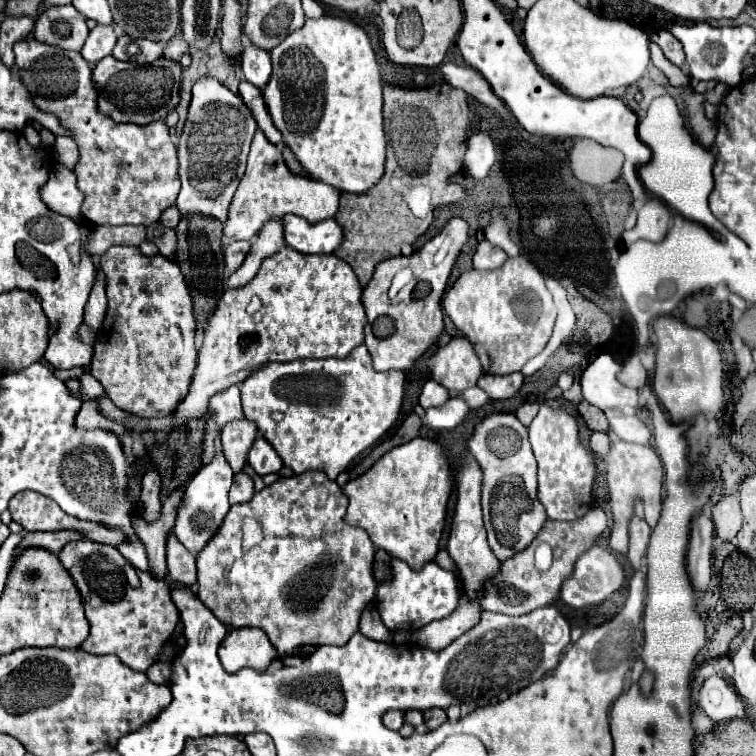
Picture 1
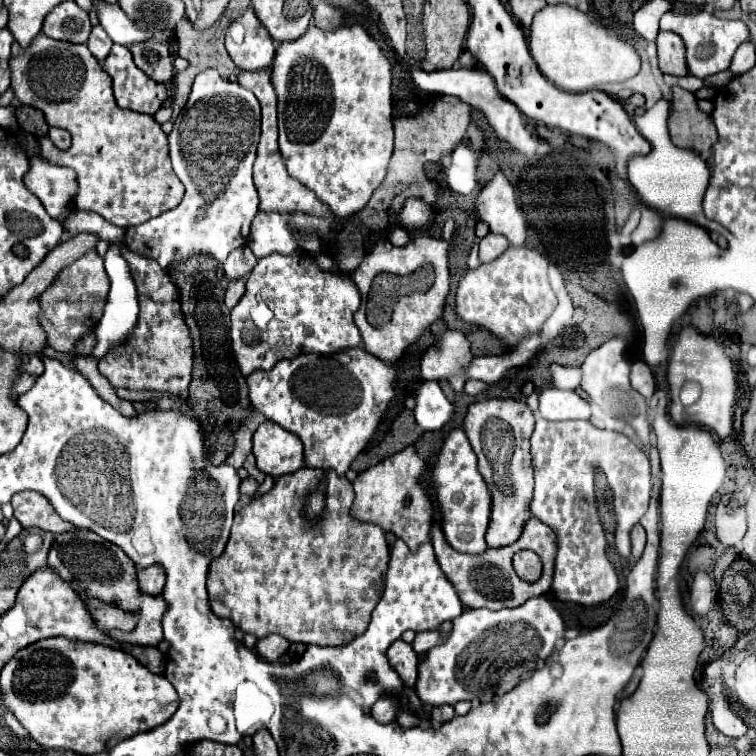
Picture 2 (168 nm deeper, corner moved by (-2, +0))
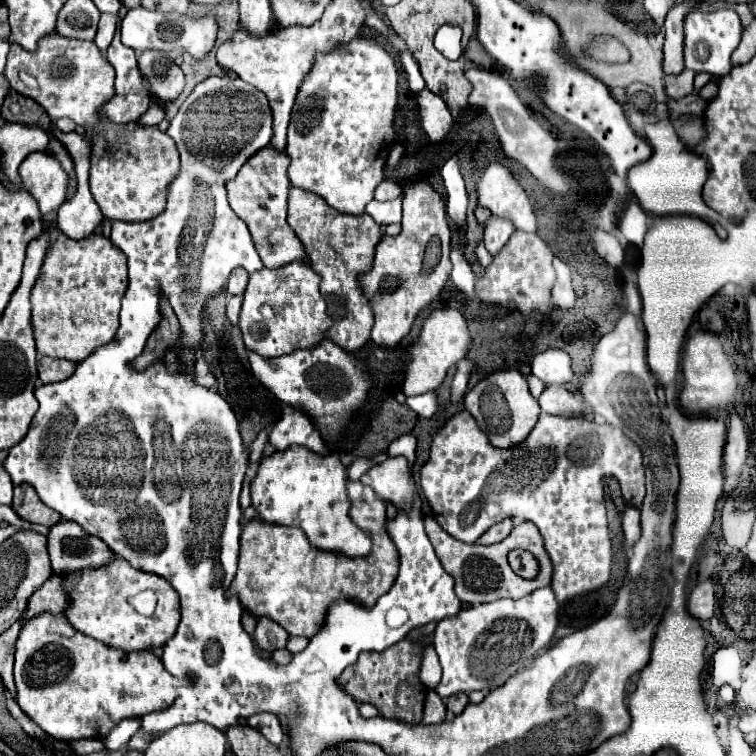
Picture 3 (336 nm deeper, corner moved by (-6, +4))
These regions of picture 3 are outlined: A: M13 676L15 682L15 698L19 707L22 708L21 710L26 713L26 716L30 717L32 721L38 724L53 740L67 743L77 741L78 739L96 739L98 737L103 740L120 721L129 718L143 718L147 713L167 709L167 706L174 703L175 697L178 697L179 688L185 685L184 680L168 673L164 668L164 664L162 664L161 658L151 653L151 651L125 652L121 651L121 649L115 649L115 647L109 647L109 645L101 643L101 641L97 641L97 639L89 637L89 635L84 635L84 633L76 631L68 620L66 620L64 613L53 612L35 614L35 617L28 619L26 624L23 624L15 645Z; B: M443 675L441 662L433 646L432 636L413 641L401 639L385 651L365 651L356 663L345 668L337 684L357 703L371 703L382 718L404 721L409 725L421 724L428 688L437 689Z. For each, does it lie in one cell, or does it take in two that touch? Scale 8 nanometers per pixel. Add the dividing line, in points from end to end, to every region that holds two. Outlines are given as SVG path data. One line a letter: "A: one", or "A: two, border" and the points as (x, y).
A: one
B: two, border (432, 644), (428, 644), (423, 649), (419, 671), (420, 680), (429, 687)

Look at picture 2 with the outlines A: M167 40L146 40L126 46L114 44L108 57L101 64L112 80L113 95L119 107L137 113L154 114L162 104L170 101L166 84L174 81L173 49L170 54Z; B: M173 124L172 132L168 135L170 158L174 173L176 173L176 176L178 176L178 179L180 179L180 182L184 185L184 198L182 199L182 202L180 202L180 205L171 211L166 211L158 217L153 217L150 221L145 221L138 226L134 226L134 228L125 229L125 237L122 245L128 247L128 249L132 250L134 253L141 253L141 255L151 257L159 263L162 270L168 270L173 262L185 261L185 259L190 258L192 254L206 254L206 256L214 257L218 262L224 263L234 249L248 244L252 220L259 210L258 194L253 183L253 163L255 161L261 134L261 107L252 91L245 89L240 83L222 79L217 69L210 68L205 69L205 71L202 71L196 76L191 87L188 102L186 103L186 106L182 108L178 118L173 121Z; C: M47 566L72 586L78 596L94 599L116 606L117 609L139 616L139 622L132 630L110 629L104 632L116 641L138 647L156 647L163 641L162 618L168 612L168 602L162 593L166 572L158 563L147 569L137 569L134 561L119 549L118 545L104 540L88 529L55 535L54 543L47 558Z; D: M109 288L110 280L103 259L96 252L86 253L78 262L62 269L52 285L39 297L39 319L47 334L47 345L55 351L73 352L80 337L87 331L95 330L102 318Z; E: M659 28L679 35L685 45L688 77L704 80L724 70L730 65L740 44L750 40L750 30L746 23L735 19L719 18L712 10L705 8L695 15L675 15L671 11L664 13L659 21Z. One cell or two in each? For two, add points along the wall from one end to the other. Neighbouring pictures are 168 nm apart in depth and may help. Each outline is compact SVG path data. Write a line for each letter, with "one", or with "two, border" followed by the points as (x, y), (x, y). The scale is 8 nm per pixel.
A: two, border (128, 48), (132, 60), (137, 66), (155, 80), (165, 84)
B: one
C: two, border (137, 569), (138, 586), (148, 594), (160, 594)
D: one
E: one

